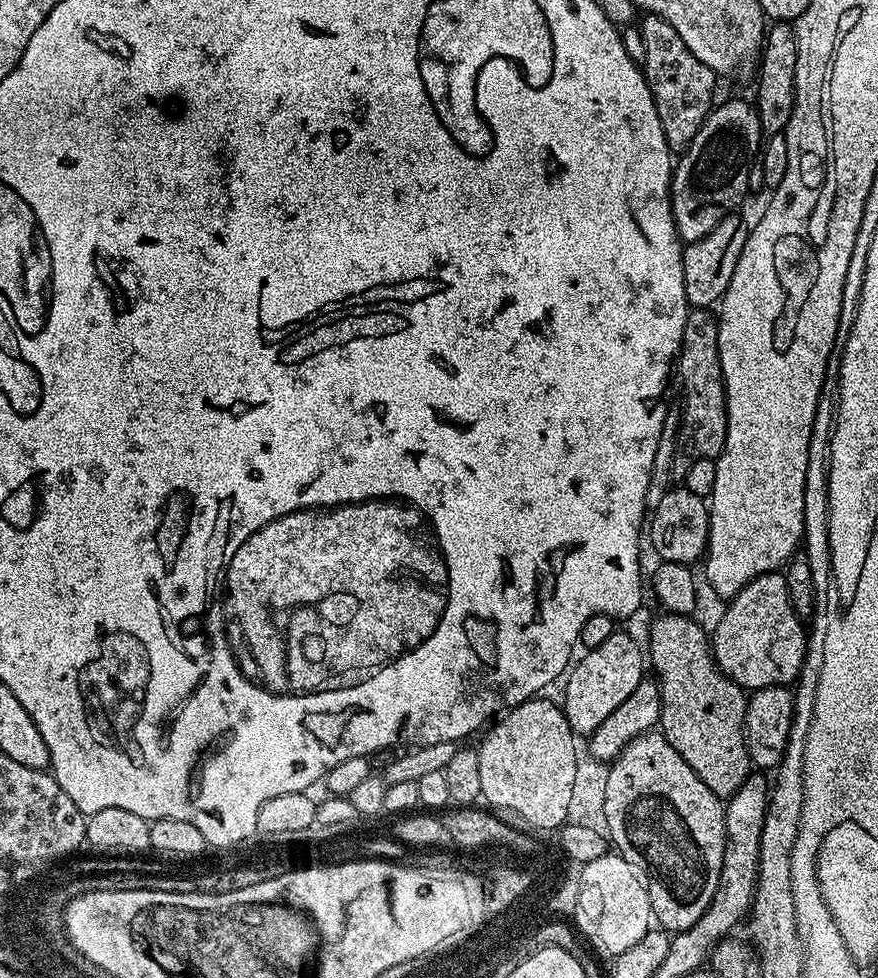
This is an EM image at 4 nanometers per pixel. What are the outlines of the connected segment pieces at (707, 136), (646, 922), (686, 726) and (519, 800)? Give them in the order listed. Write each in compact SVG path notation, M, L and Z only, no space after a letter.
M722 100L708 113L706 122L694 134L694 142L675 161L672 170L672 217L684 242L706 238L735 209L732 207L748 192L748 175L754 172L762 148L755 107L749 101Z
M616 852L581 865L579 871L576 887L579 910L573 916L575 927L583 937L594 940L614 958L634 946L651 929L654 917L648 888L633 865Z
M660 614L660 617L652 624L652 629L648 632L648 648L646 644L646 652L650 657L650 668L654 673L655 679L658 681L660 690L660 718L658 721L659 731L666 738L666 742L670 742L670 746L674 746L674 750L678 750L678 754L682 754L682 762L686 762L686 766L690 766L690 770L694 770L694 774L698 774L698 778L702 778L702 782L706 782L706 786L710 786L710 790L715 796L727 798L735 794L738 786L742 786L742 782L746 782L746 778L753 771L754 765L748 756L748 747L746 746L746 738L744 737L744 719L746 718L746 706L748 705L748 696L745 689L739 688L730 677L725 676L716 664L716 659L712 657L712 641L709 633L704 632L702 625L692 616L673 616L671 614Z
M533 698L517 708L507 709L483 733L484 741L478 744L483 803L521 816L532 830L559 829L567 821L571 798L576 794L574 772L578 761L578 737L563 707L557 701L555 704L544 699Z

